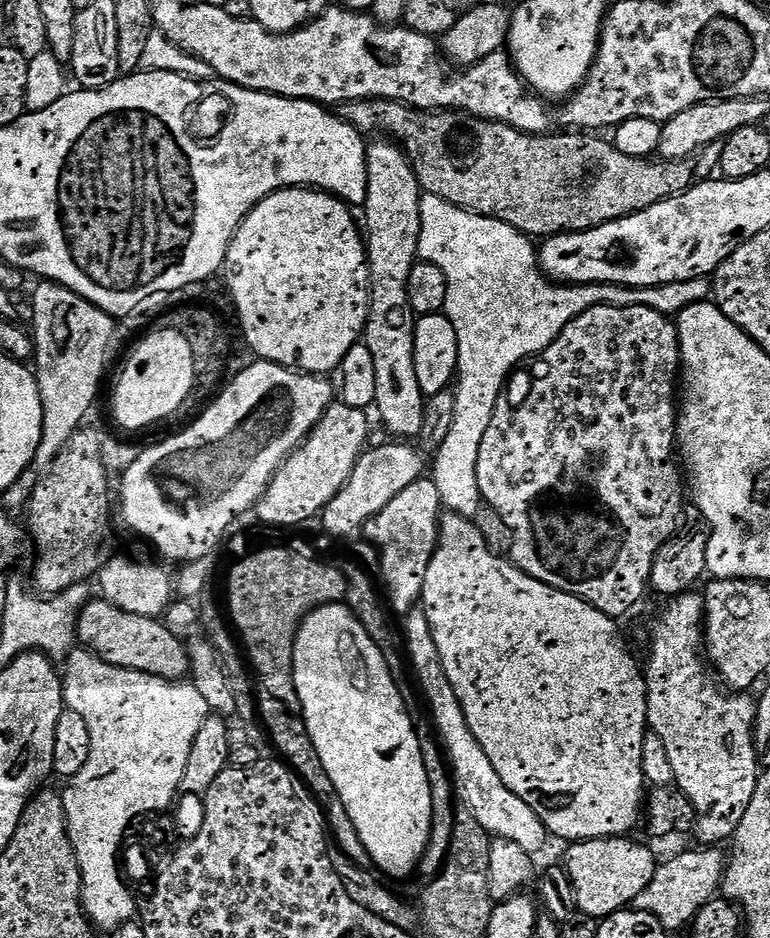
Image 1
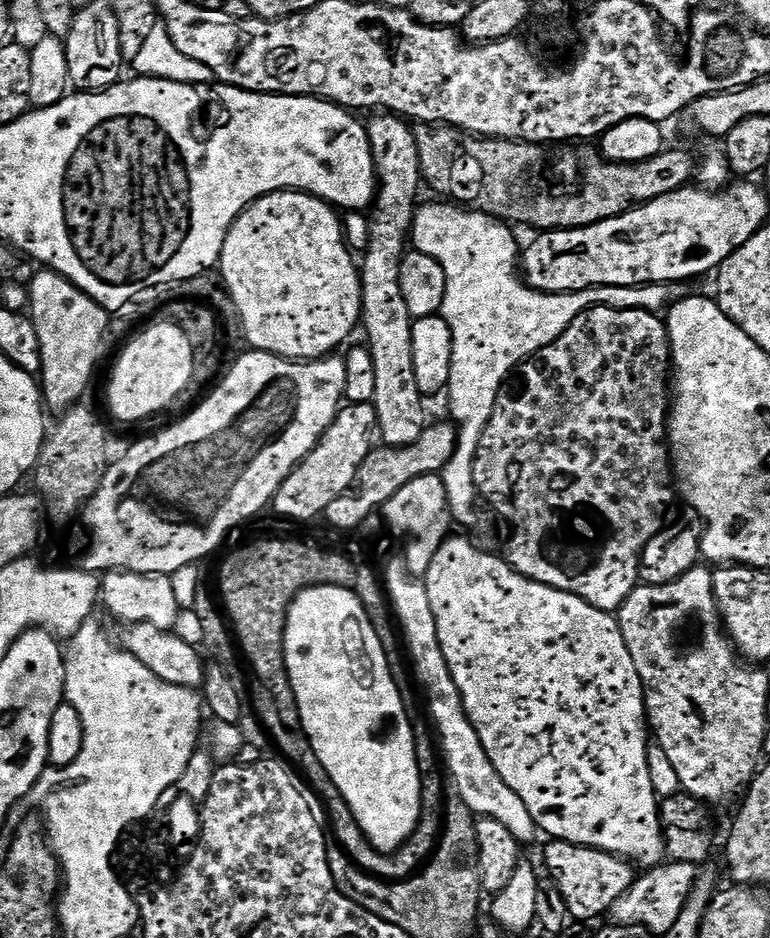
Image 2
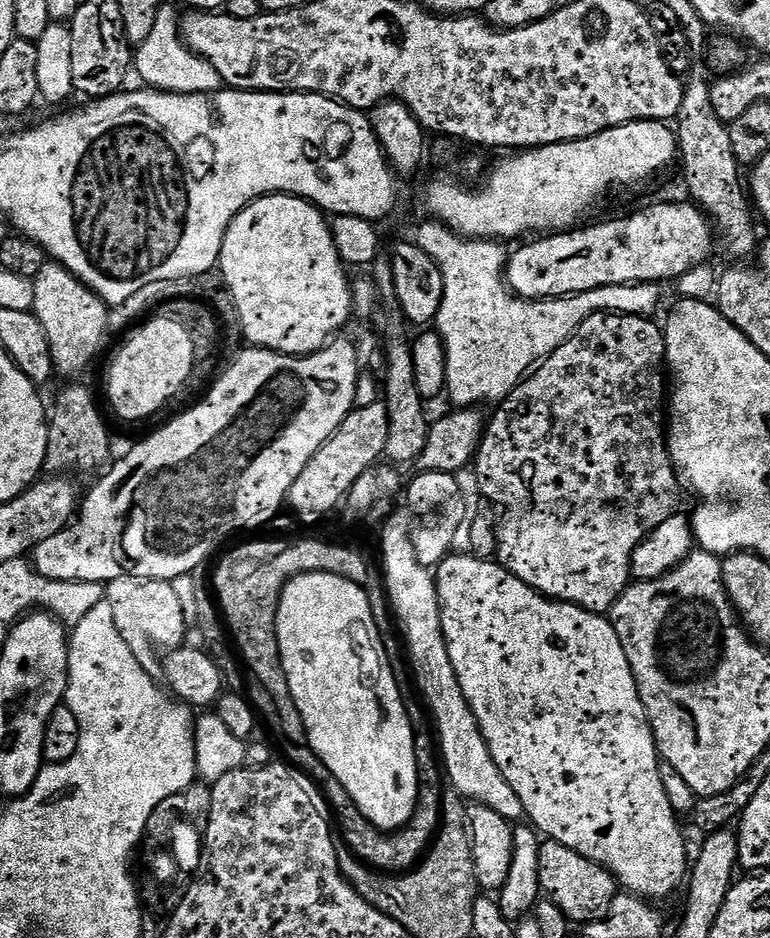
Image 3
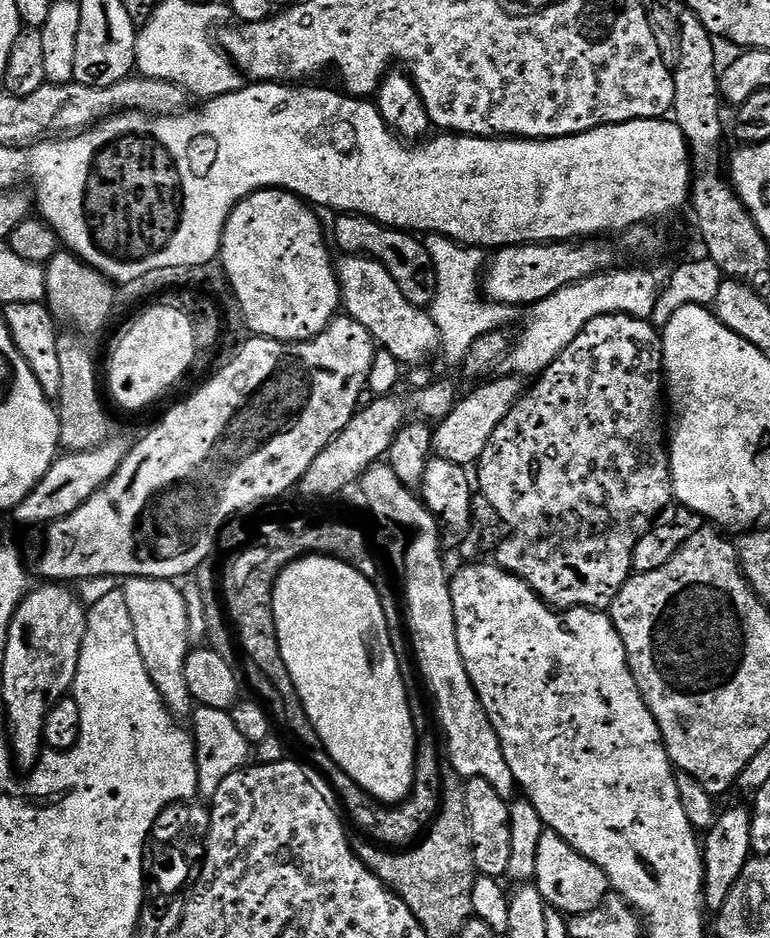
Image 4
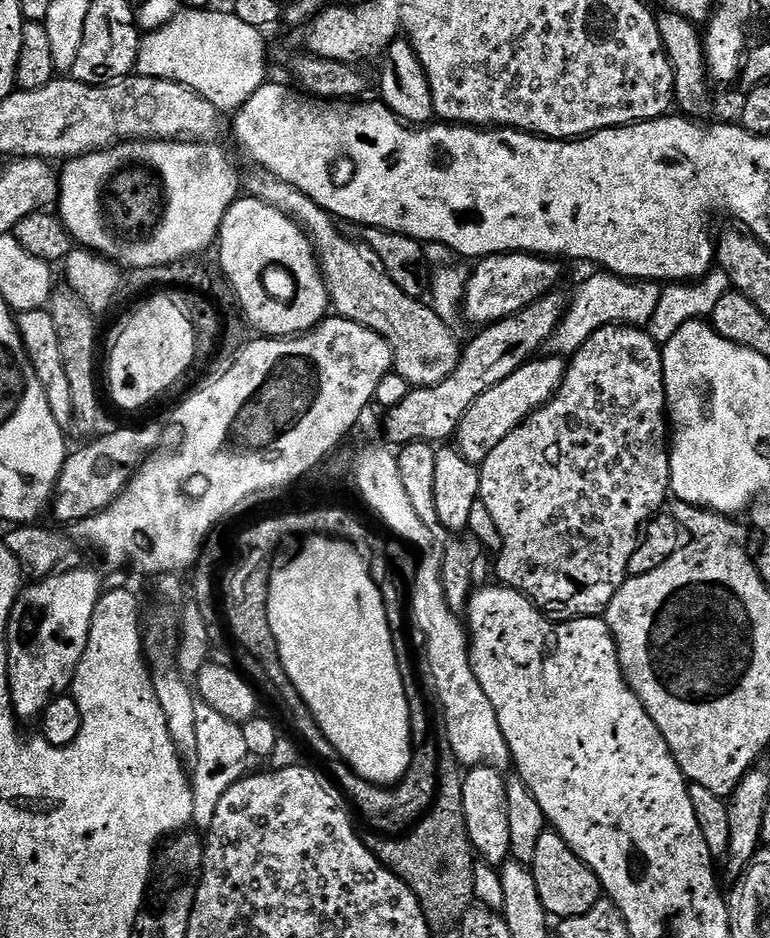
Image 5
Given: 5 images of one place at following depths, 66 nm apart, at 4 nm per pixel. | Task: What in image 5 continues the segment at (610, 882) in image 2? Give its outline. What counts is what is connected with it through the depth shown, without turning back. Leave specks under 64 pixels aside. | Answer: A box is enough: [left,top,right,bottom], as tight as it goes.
[530,830,601,918]

